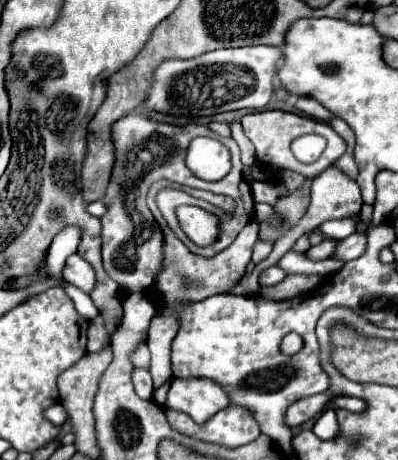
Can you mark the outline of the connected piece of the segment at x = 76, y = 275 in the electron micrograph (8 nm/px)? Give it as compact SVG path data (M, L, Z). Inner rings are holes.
M71 254L63 268L63 280L77 286L83 292L91 292L95 288L95 272L89 262L85 262L79 254Z

